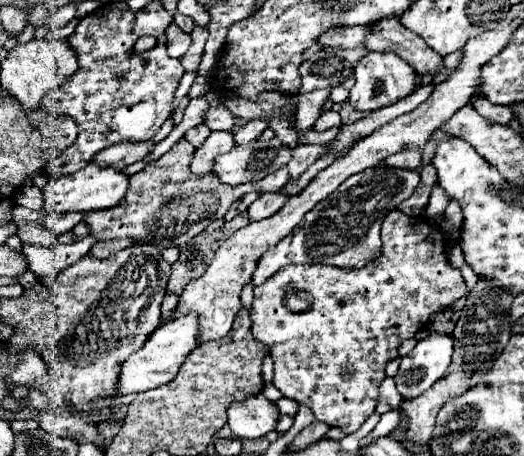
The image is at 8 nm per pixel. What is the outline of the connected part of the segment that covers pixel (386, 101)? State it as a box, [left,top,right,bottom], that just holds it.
[349,52,417,112]

